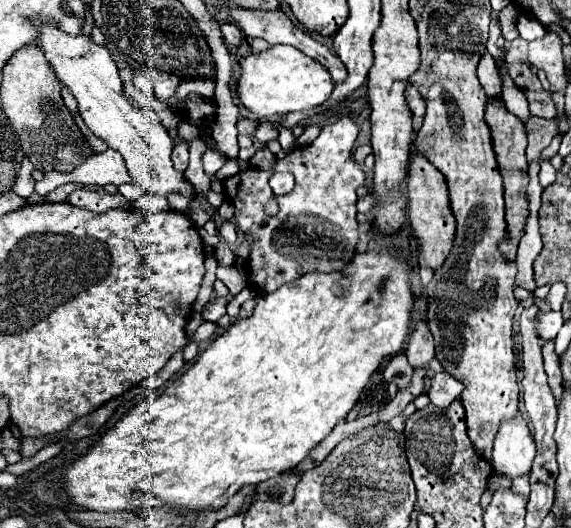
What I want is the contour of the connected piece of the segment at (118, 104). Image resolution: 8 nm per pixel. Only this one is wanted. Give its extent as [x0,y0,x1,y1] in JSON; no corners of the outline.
[27,18,195,204]

